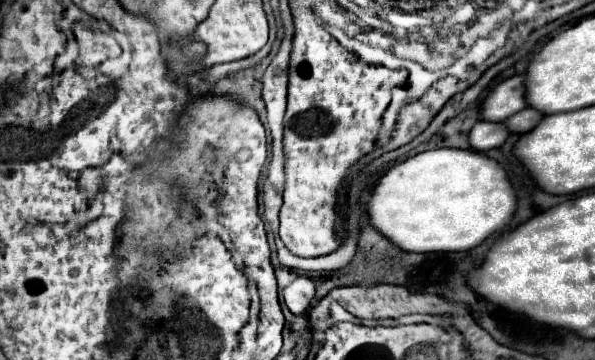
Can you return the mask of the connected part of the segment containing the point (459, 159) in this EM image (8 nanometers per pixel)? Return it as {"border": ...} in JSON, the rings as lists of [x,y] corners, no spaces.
{"border":[[[431,149],[413,155],[379,177],[367,201],[369,223],[409,253],[469,251],[503,229],[517,207],[507,173],[477,151]]]}

